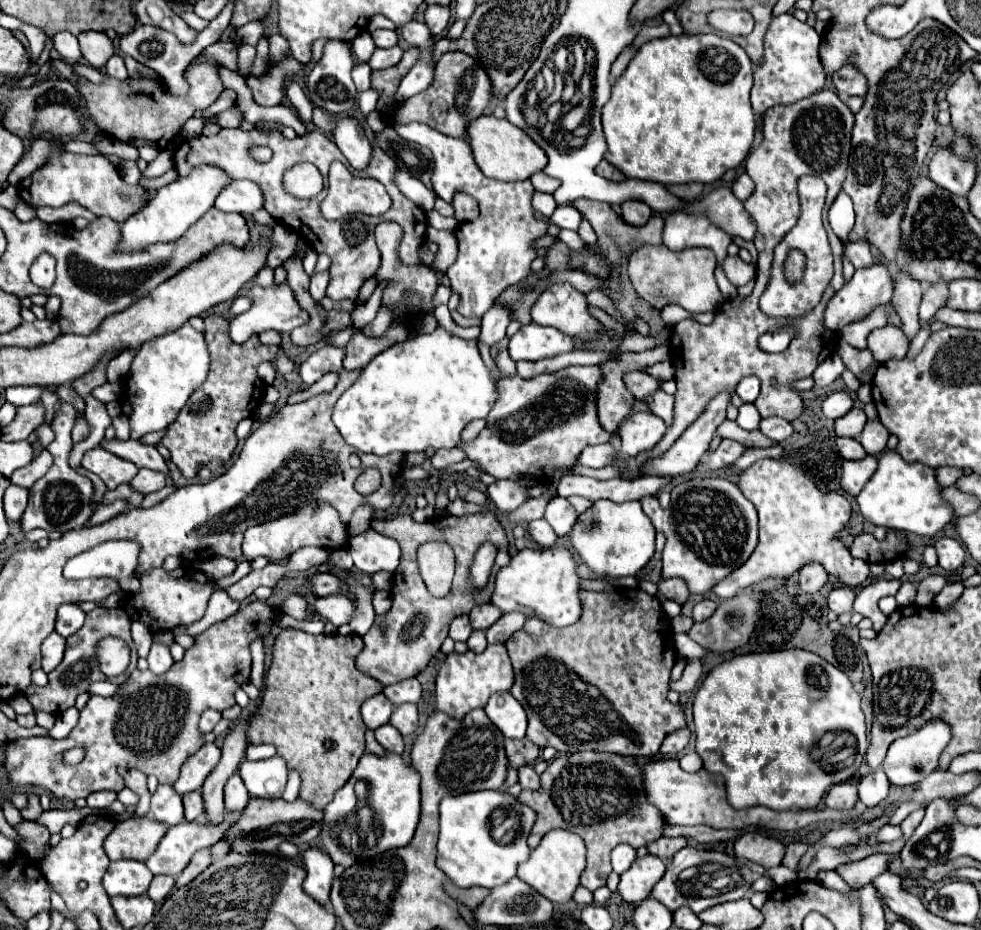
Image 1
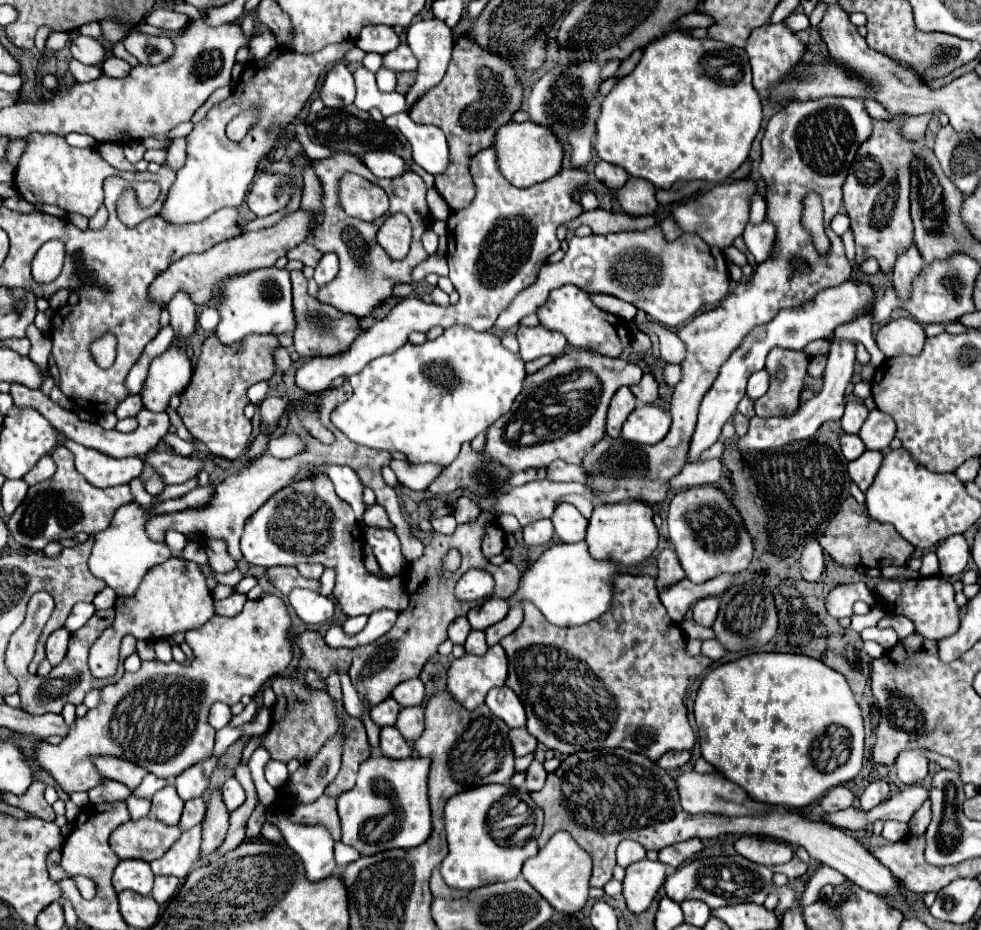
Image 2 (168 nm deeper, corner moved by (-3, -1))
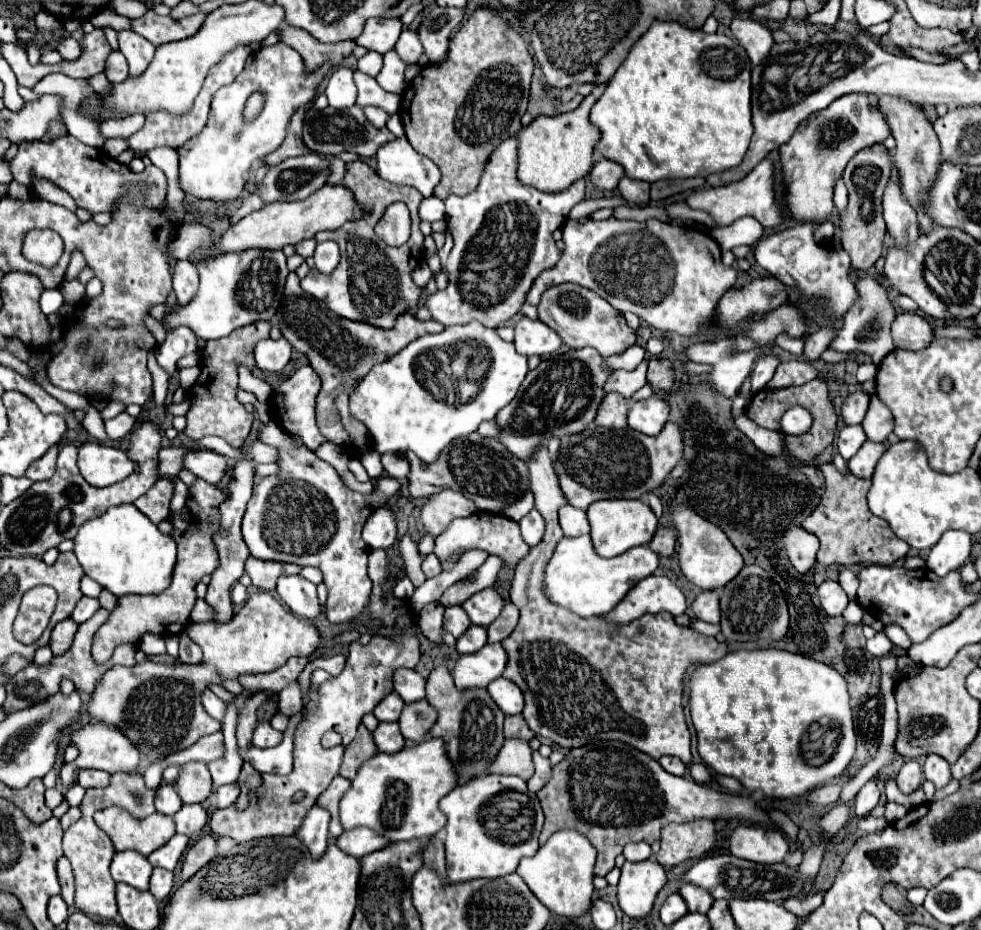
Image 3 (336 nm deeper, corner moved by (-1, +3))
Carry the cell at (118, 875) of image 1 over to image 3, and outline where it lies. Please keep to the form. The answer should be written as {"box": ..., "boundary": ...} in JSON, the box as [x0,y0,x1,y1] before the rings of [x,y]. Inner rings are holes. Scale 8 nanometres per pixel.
{"box":[111,850,153,890],"boundary":[[[133,850],[117,852],[113,862],[111,862],[111,876],[115,882],[129,884],[137,890],[147,890],[149,888],[149,876],[151,876],[153,866],[149,860]]]}

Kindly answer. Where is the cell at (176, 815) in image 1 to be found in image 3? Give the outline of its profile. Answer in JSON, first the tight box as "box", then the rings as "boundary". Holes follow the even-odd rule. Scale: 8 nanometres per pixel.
{"box":[155,784,183,816],"boundary":[[[161,784],[157,788],[157,792],[155,792],[155,808],[157,808],[157,812],[173,816],[181,806],[183,806],[183,802],[177,796],[177,790],[175,790],[173,784]]]}

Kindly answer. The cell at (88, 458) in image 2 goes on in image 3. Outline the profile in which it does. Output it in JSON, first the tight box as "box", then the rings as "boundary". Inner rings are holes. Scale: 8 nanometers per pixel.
{"box":[77,442,133,486],"boundary":[[[101,442],[81,444],[77,464],[91,486],[111,486],[133,472],[133,462],[123,450]]]}

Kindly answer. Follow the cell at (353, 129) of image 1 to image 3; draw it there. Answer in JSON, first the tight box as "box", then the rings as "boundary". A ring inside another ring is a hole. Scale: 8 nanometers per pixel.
{"box":[377,138,439,198],"boundary":[[[395,138],[393,142],[387,142],[383,144],[379,150],[377,150],[377,174],[383,176],[385,180],[393,182],[393,184],[407,184],[407,186],[413,186],[417,188],[425,198],[427,196],[433,196],[433,188],[439,184],[439,168],[433,164],[433,160],[429,160],[427,156],[419,154],[417,150],[411,148],[411,144],[405,140],[405,138]]]}

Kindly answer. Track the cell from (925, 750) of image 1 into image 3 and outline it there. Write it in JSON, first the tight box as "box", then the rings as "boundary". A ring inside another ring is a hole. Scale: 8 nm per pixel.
{"box":[897,760,923,794],"boundary":[[[907,760],[897,774],[897,786],[905,794],[915,792],[921,786],[921,780],[923,780],[923,768],[919,766],[917,760]]]}

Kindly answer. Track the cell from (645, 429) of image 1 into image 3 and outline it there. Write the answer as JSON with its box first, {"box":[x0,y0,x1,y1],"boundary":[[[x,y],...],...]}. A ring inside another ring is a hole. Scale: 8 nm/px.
{"box":[627,398,669,436],"boundary":[[[661,398],[637,400],[631,404],[627,426],[647,436],[657,436],[663,430],[667,416],[669,416],[669,406],[665,400]]]}

